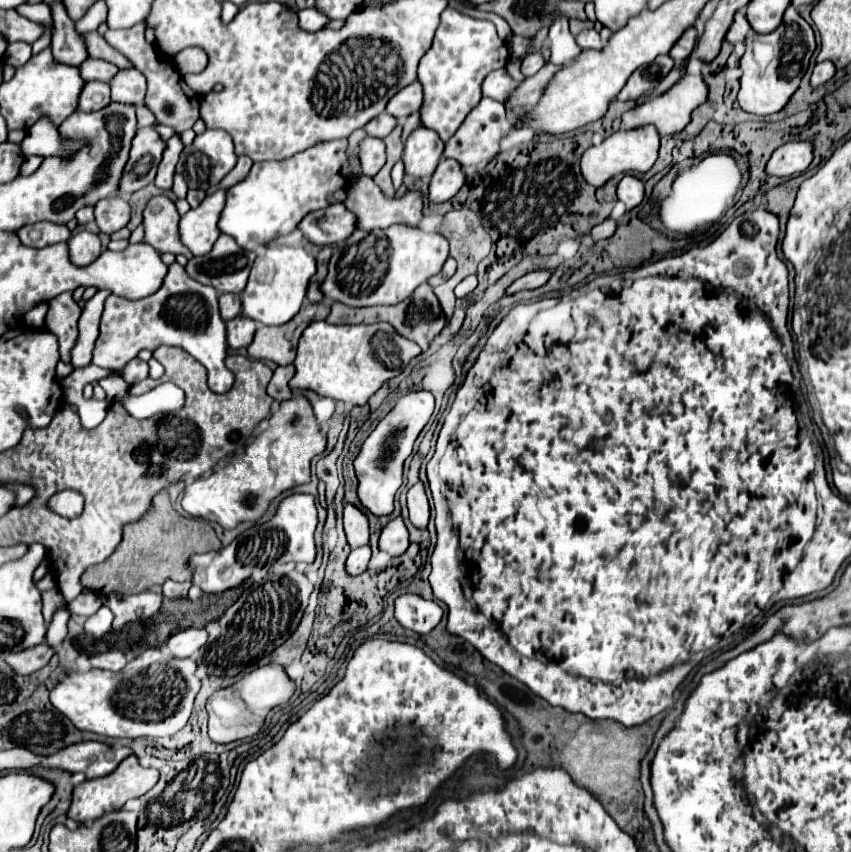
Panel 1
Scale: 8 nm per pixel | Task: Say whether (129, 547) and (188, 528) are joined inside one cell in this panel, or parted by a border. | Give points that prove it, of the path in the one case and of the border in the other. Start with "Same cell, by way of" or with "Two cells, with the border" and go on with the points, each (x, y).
Same cell, by way of (158, 538)

